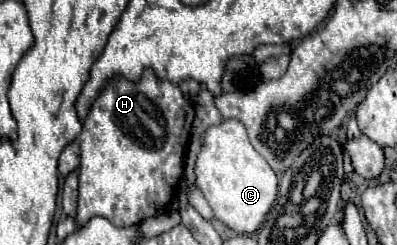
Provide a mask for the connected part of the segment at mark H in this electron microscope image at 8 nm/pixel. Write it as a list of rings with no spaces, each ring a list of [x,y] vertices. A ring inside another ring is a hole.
[[[144,69],[138,81],[128,81],[122,75],[114,75],[102,93],[90,105],[84,119],[80,141],[80,169],[78,169],[78,211],[76,221],[86,225],[88,219],[100,215],[112,221],[116,227],[132,227],[146,217],[160,215],[168,209],[168,203],[178,193],[178,181],[182,177],[184,149],[192,131],[194,107],[184,99],[178,85],[158,79],[152,69]]]

